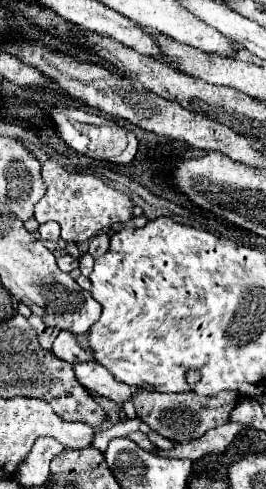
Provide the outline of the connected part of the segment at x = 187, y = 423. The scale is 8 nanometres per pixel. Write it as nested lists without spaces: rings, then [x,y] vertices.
[[[136,389],[132,395],[136,415],[144,423],[152,427],[152,431],[160,433],[162,437],[170,441],[188,441],[202,437],[208,429],[214,429],[218,425],[224,425],[232,413],[232,409],[238,403],[238,395],[234,391],[220,391],[218,395],[200,397],[196,393],[160,393],[154,389]]]

